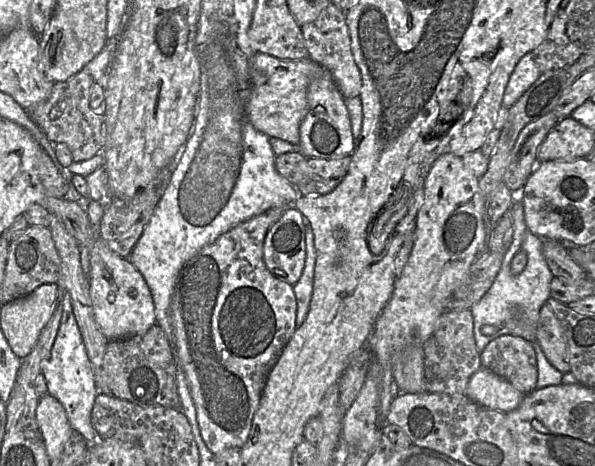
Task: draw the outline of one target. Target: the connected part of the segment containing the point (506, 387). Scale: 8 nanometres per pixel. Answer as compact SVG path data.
M481 367L469 379L465 395L486 408L508 413L520 405L525 394L491 370Z

